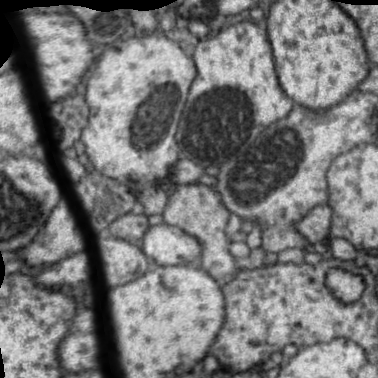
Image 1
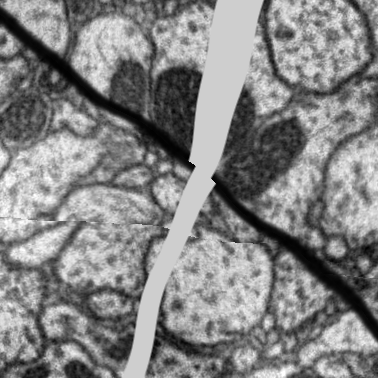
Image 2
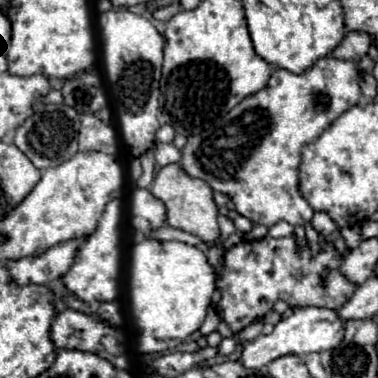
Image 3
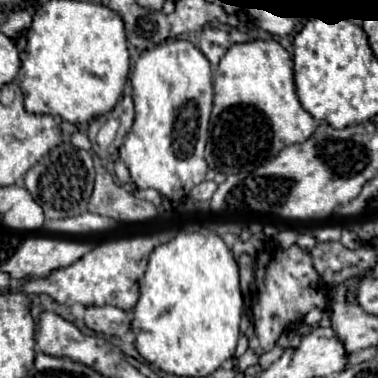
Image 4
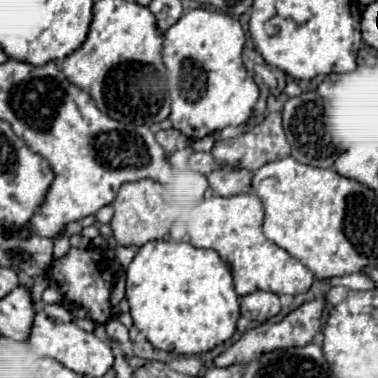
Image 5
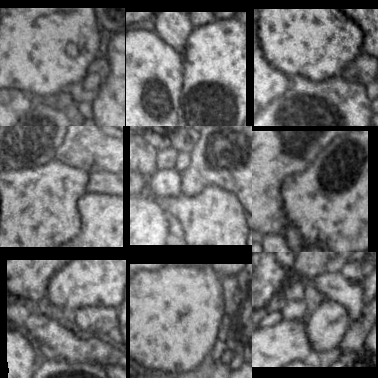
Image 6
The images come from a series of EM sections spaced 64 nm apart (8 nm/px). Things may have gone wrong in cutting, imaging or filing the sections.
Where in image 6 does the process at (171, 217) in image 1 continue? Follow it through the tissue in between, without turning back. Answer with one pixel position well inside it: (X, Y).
(218, 219)

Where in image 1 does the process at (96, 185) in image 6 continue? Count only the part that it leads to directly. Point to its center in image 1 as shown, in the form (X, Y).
(131, 228)

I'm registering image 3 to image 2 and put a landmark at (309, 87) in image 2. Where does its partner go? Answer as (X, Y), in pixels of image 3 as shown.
(287, 67)

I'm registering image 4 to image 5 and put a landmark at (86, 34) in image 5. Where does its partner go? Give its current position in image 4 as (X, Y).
(294, 89)

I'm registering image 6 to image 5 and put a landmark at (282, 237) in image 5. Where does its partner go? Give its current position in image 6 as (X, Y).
(61, 235)

